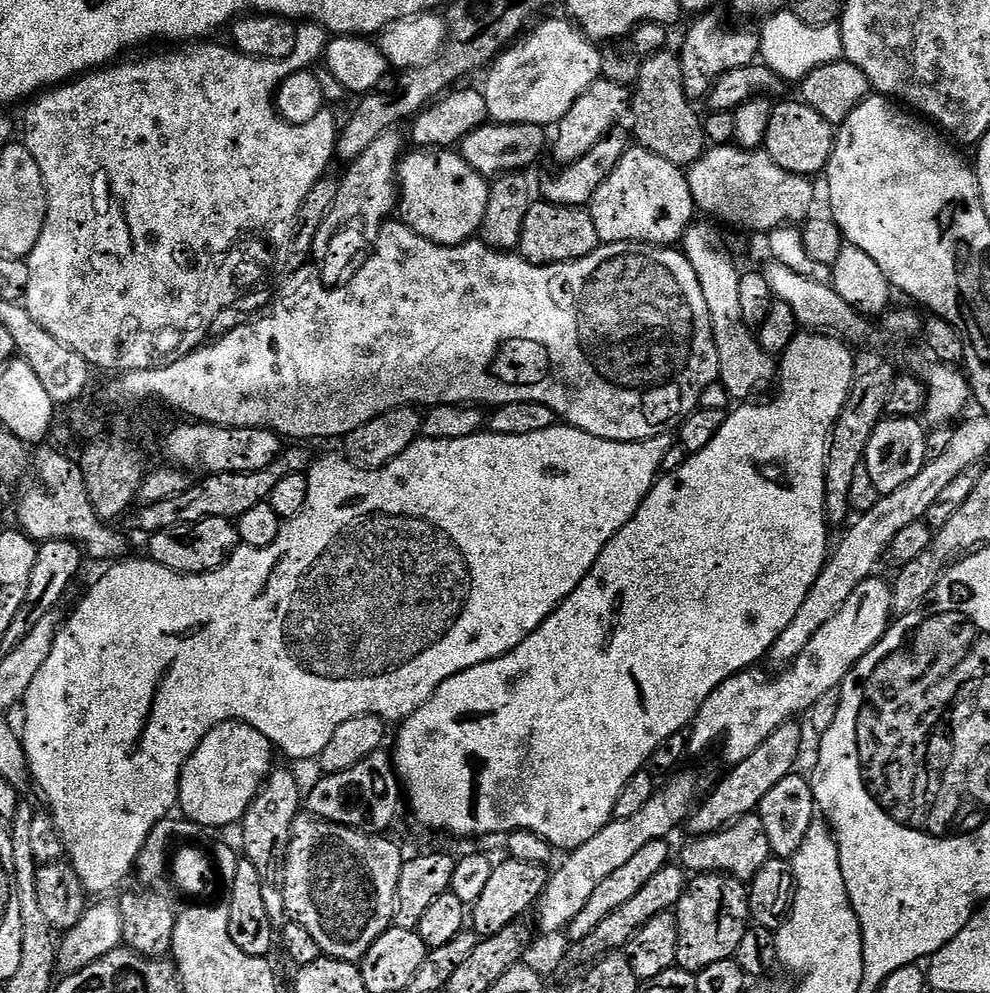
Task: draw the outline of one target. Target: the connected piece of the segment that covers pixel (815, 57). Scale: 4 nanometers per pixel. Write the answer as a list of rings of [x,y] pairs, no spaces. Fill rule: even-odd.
[[[777,14],[767,17],[763,24],[764,28],[759,29],[759,59],[770,70],[774,70],[780,76],[781,81],[799,82],[805,80],[818,66],[839,60],[844,55],[839,27],[815,28],[814,26],[806,26],[806,22],[802,22],[791,14]]]

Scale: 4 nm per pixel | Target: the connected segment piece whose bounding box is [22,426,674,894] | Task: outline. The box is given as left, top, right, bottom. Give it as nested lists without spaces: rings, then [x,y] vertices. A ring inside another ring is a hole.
[[[557,426],[550,430],[538,430],[538,434],[518,434],[517,436],[494,434],[487,430],[481,430],[470,438],[454,438],[453,440],[420,438],[417,439],[416,443],[411,444],[402,455],[394,458],[389,464],[381,468],[359,468],[357,464],[353,464],[351,460],[343,455],[340,455],[341,457],[324,456],[321,460],[319,457],[313,459],[312,467],[306,473],[308,493],[306,494],[306,506],[302,510],[302,514],[298,514],[293,520],[287,521],[281,527],[276,541],[270,546],[265,548],[237,547],[236,551],[232,553],[232,557],[221,568],[199,574],[171,572],[155,564],[151,558],[143,558],[144,560],[125,558],[113,563],[109,567],[112,568],[109,572],[102,573],[93,582],[92,590],[81,598],[80,605],[72,612],[72,617],[63,621],[62,627],[57,631],[54,646],[50,650],[50,658],[46,658],[46,662],[42,665],[42,670],[38,670],[34,682],[30,682],[30,690],[26,690],[22,701],[22,709],[24,708],[22,739],[24,749],[28,755],[28,770],[37,785],[39,783],[44,784],[44,796],[48,799],[49,806],[52,807],[50,812],[56,821],[56,829],[60,832],[60,837],[64,843],[64,851],[73,870],[78,874],[80,881],[84,883],[84,891],[89,894],[108,892],[111,888],[118,887],[128,875],[133,875],[136,859],[140,857],[140,851],[150,834],[150,830],[159,820],[165,819],[171,813],[168,812],[171,808],[175,809],[177,807],[180,794],[180,775],[186,766],[186,762],[192,757],[194,750],[198,750],[202,738],[206,738],[206,734],[210,734],[210,730],[214,730],[219,724],[229,722],[249,724],[254,726],[254,730],[258,730],[279,751],[281,748],[290,759],[315,761],[329,745],[334,730],[344,722],[349,721],[350,718],[358,718],[359,715],[376,715],[380,716],[385,722],[392,722],[392,720],[403,722],[429,700],[434,694],[434,690],[438,690],[438,686],[442,686],[442,682],[446,682],[446,678],[454,678],[454,674],[458,674],[470,666],[490,662],[494,658],[505,656],[510,650],[517,648],[529,634],[534,630],[538,630],[538,626],[542,626],[542,622],[546,622],[546,618],[550,618],[550,614],[554,609],[579,586],[582,578],[586,578],[586,574],[594,566],[598,554],[602,554],[602,550],[612,541],[614,534],[618,534],[618,530],[622,530],[622,526],[626,526],[626,522],[630,522],[630,518],[638,510],[638,506],[644,501],[646,494],[661,475],[662,458],[666,458],[666,450],[670,450],[673,442],[673,437],[668,434],[655,436],[649,440],[641,440],[638,444],[634,442],[614,442],[606,438],[598,438],[594,434],[586,434],[577,428]]]

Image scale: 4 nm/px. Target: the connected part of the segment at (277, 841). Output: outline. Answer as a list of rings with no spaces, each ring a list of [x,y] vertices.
[[[273,767],[264,779],[260,792],[250,802],[238,831],[244,835],[243,855],[258,870],[262,878],[262,899],[266,914],[270,914],[273,926],[280,926],[286,920],[286,894],[284,893],[284,863],[290,850],[292,823],[302,814],[302,792],[296,776],[288,768]]]

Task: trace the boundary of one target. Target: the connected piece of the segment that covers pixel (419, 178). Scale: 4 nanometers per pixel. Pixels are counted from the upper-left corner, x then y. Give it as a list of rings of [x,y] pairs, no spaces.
[[[412,150],[398,165],[398,216],[414,234],[442,246],[464,244],[480,231],[489,201],[489,181],[474,171],[456,150]]]

